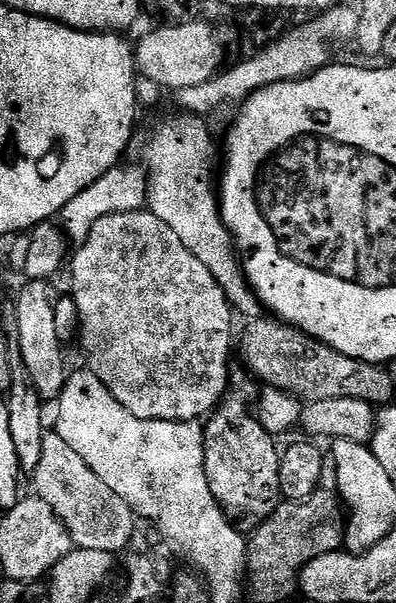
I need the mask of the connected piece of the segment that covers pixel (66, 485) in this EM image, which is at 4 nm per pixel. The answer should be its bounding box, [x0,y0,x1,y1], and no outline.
[31,433,135,553]

